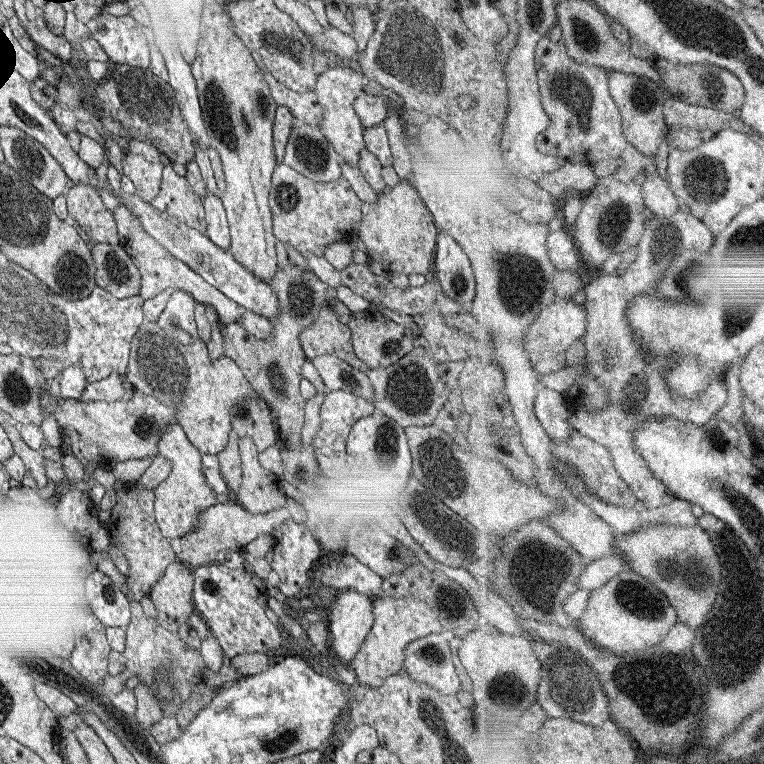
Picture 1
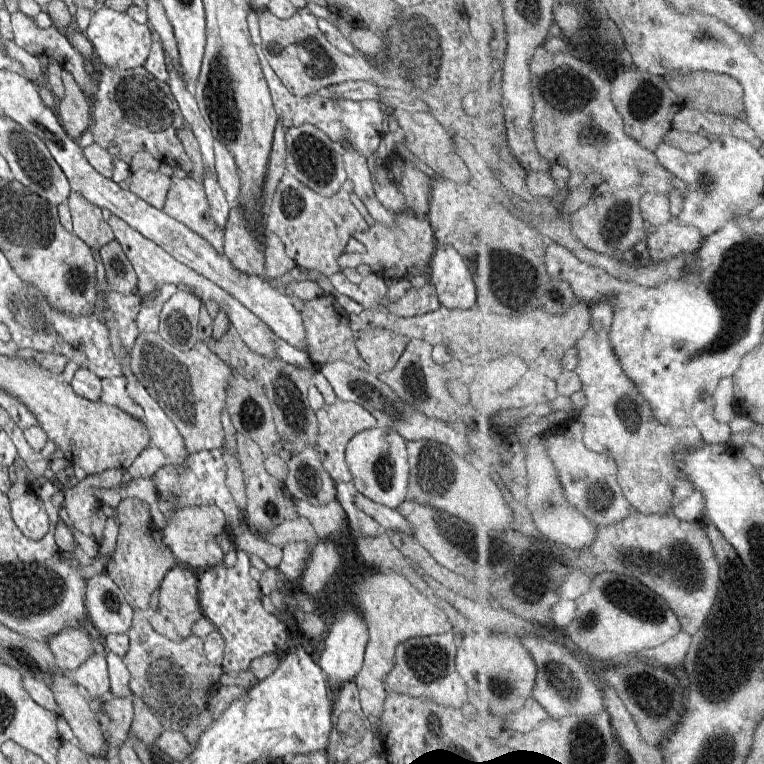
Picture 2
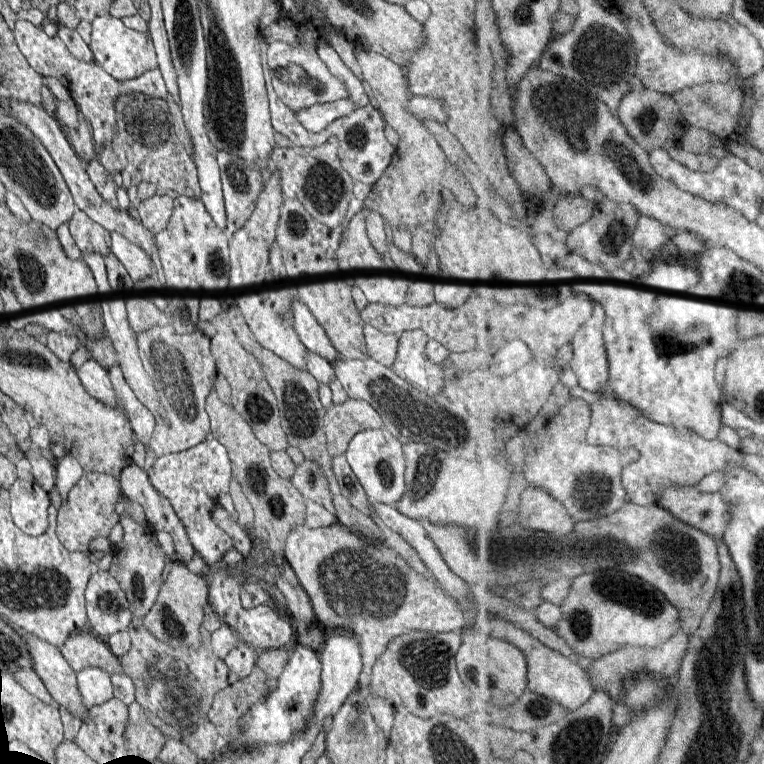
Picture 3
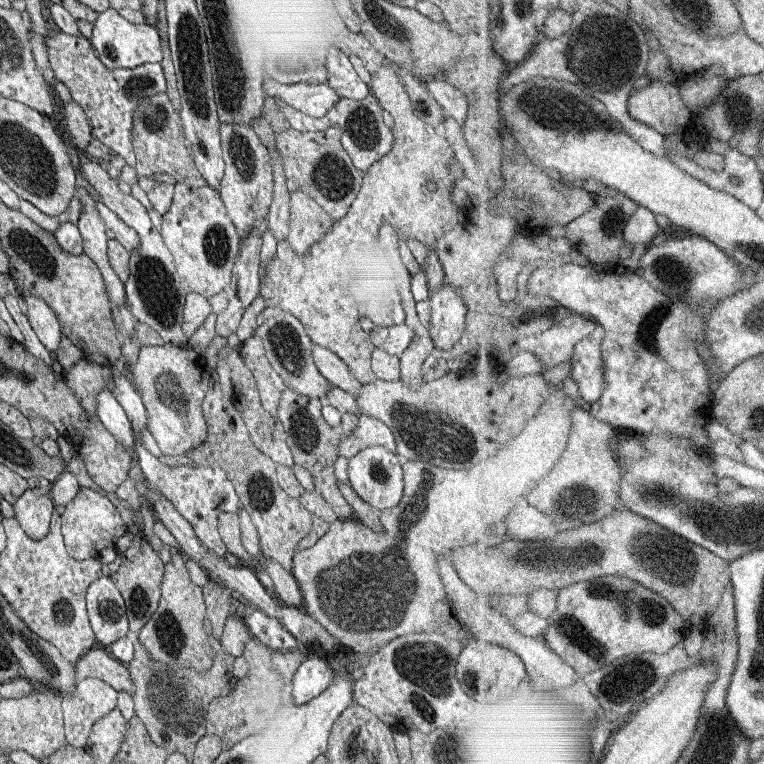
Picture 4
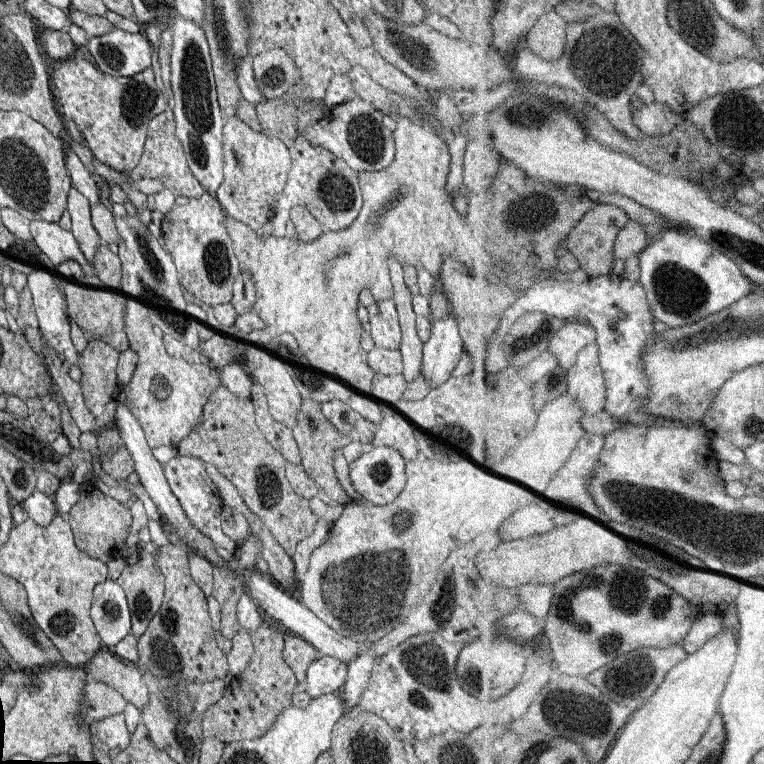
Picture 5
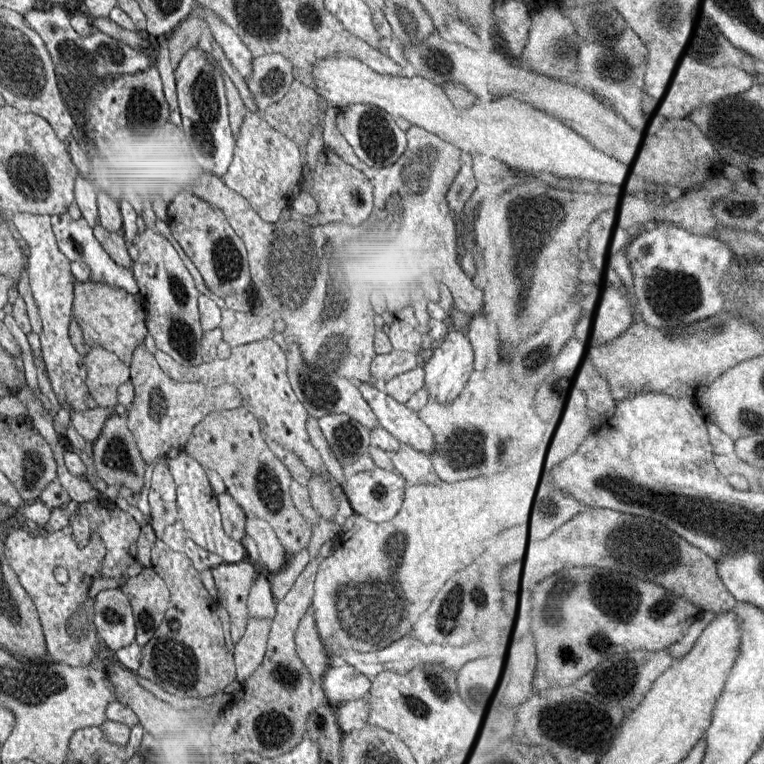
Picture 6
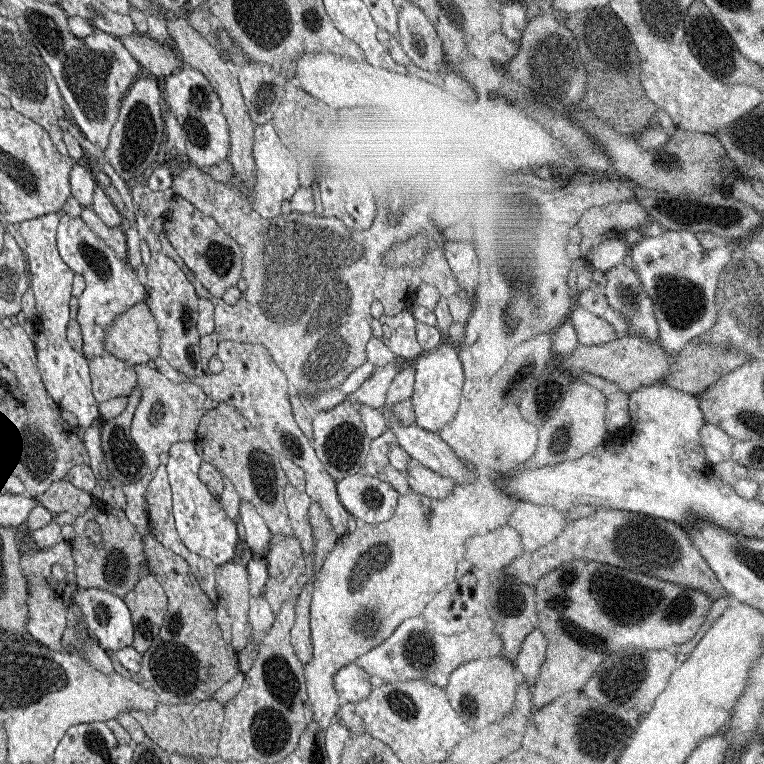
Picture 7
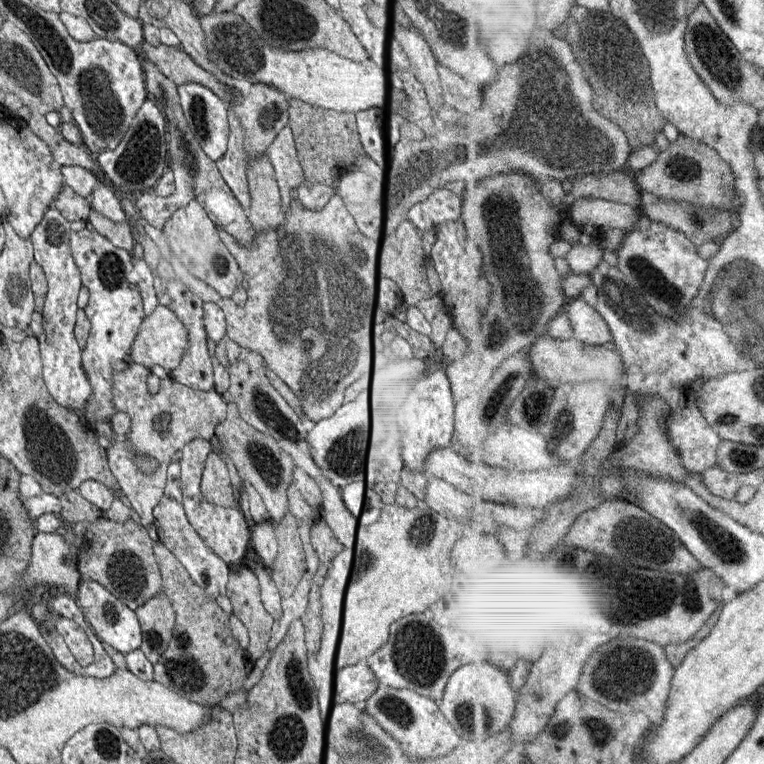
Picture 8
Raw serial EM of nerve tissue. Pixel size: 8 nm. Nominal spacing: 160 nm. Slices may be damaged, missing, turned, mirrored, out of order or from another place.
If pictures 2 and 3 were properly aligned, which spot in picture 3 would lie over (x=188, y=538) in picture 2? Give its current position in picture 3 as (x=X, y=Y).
(x=188, y=532)

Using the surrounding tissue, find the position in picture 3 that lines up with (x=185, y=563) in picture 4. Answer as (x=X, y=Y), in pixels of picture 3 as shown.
(x=185, y=557)

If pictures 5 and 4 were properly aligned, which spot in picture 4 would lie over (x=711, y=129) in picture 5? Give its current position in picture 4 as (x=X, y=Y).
(x=713, y=125)

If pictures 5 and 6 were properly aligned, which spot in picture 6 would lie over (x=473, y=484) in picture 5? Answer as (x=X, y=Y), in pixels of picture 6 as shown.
(x=475, y=497)

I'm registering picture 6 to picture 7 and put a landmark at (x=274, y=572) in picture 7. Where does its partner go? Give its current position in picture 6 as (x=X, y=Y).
(x=280, y=574)

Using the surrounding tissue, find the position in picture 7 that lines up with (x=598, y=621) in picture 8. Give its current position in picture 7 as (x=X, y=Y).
(x=602, y=621)

